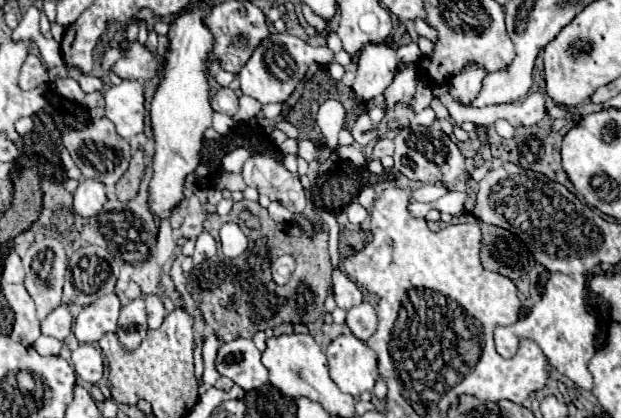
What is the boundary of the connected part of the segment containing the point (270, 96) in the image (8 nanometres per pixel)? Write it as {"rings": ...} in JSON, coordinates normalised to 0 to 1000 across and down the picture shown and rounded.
{"rings":[[[441,79],[432,93],[425,93],[409,132],[399,141],[399,151],[383,175],[386,213],[393,227],[419,242],[419,246],[457,246],[480,194],[490,184],[496,156],[502,146],[512,146],[515,156],[527,156],[538,141],[538,127],[528,112],[502,112],[499,103],[464,84],[464,79]]]}

